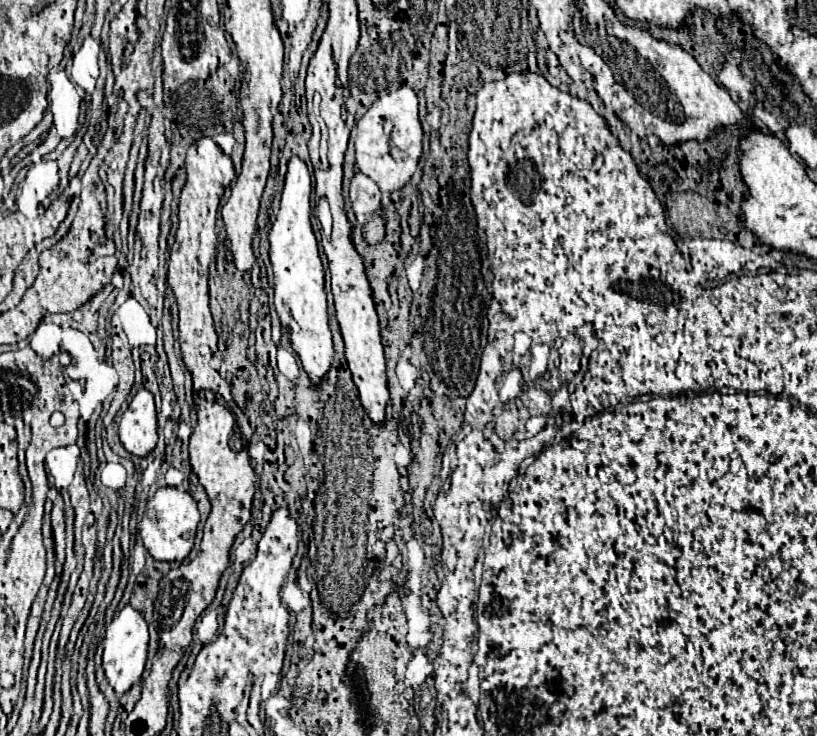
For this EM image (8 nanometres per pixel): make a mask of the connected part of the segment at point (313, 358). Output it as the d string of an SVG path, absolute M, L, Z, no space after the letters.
M293 157L287 165L285 187L281 193L281 207L269 233L269 259L275 275L275 309L279 319L291 333L291 345L301 357L303 369L311 381L321 381L331 367L333 343L327 321L327 299L323 287L323 265L319 259L317 239L311 229L311 175L307 165Z

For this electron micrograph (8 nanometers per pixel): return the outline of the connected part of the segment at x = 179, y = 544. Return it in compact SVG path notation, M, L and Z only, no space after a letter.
M159 487L155 495L149 499L145 513L138 523L138 535L143 539L145 549L157 561L183 561L195 539L195 529L199 525L199 509L197 501L177 487Z

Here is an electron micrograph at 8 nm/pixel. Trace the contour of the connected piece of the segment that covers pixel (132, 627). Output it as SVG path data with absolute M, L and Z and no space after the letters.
M125 605L119 615L113 617L111 625L105 631L105 651L103 651L103 669L109 679L109 685L115 689L115 693L125 693L141 679L145 661L147 661L147 643L149 643L149 631L147 621L141 611L137 611L131 605Z

